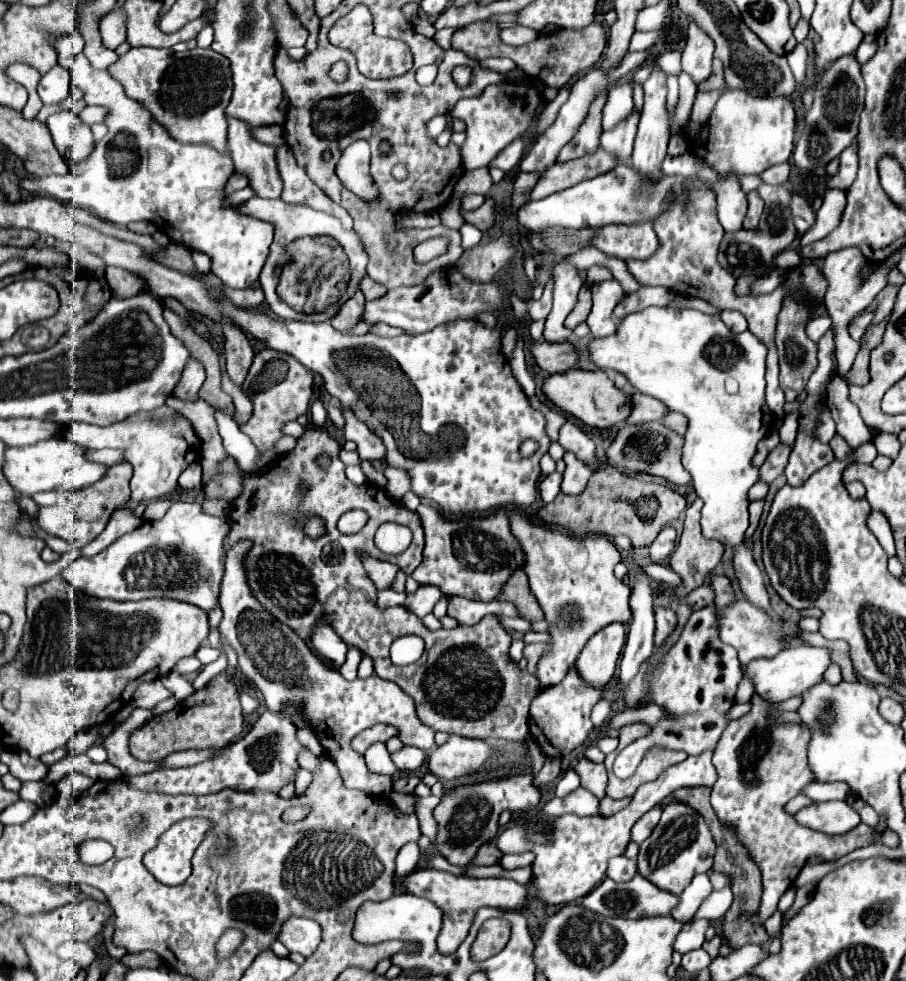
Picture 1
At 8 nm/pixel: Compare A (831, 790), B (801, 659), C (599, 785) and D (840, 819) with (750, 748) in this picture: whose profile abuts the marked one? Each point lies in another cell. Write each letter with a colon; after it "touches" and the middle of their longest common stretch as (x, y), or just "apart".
A: touches (806, 786)
B: touches (765, 698)
C: apart
D: touches (823, 832)

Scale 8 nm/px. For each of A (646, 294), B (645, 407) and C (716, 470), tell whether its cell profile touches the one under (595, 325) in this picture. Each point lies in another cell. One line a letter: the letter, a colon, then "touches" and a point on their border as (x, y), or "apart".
A: touches (616, 307)
B: apart
C: touches (607, 336)

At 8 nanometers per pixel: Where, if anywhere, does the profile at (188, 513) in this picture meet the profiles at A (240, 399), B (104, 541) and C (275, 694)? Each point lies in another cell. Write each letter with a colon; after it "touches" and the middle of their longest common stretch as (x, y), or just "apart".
A: apart
B: touches (112, 541)
C: touches (222, 578)

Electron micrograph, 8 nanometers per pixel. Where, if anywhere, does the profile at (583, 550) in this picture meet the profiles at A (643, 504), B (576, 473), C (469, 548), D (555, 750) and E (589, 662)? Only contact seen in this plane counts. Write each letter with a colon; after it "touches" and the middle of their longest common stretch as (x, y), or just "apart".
A: touches (571, 534)
B: apart
C: touches (516, 539)
D: touches (560, 681)
E: touches (594, 633)

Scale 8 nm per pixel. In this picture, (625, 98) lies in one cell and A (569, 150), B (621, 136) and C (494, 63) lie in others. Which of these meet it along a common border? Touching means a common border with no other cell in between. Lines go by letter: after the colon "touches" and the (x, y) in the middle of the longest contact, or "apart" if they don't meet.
A: touches (601, 110)
B: touches (619, 122)
C: apart

